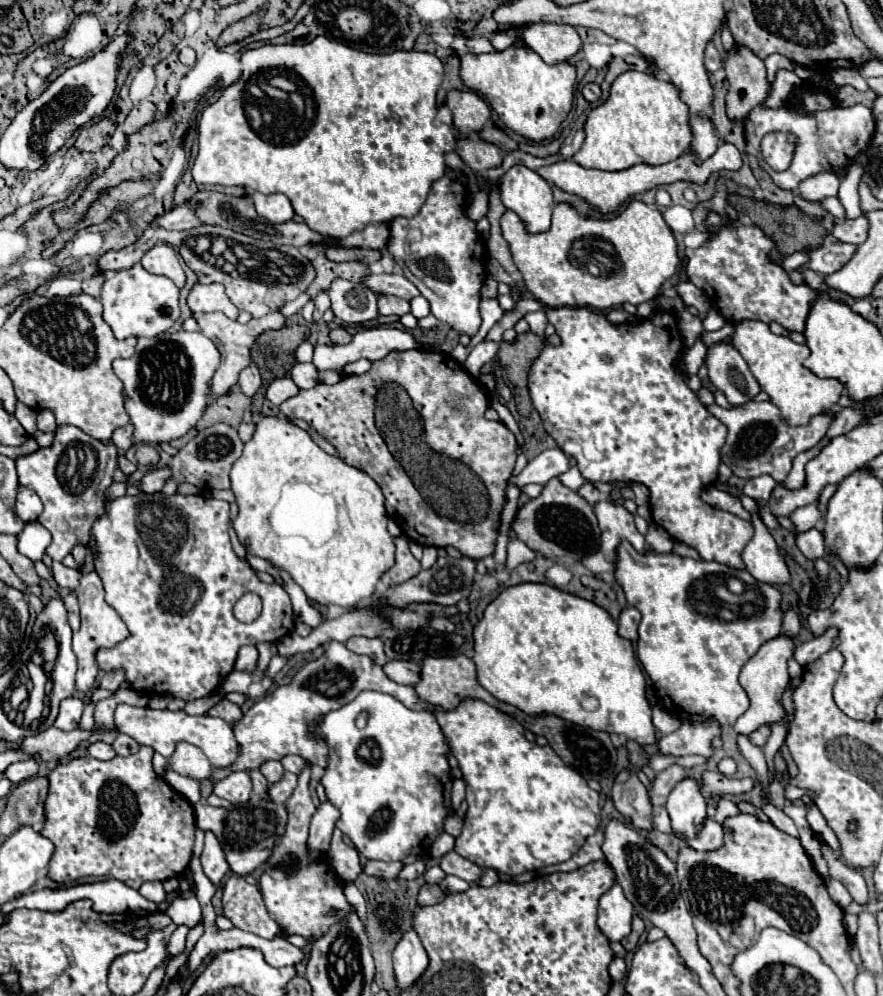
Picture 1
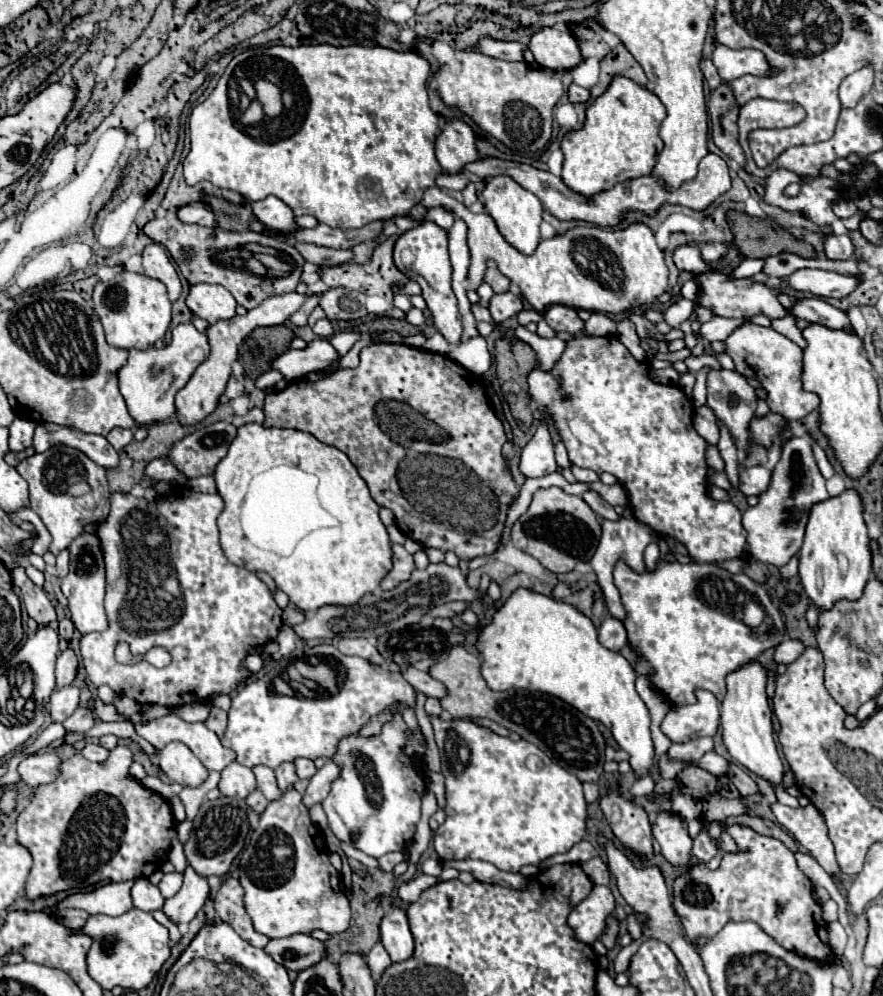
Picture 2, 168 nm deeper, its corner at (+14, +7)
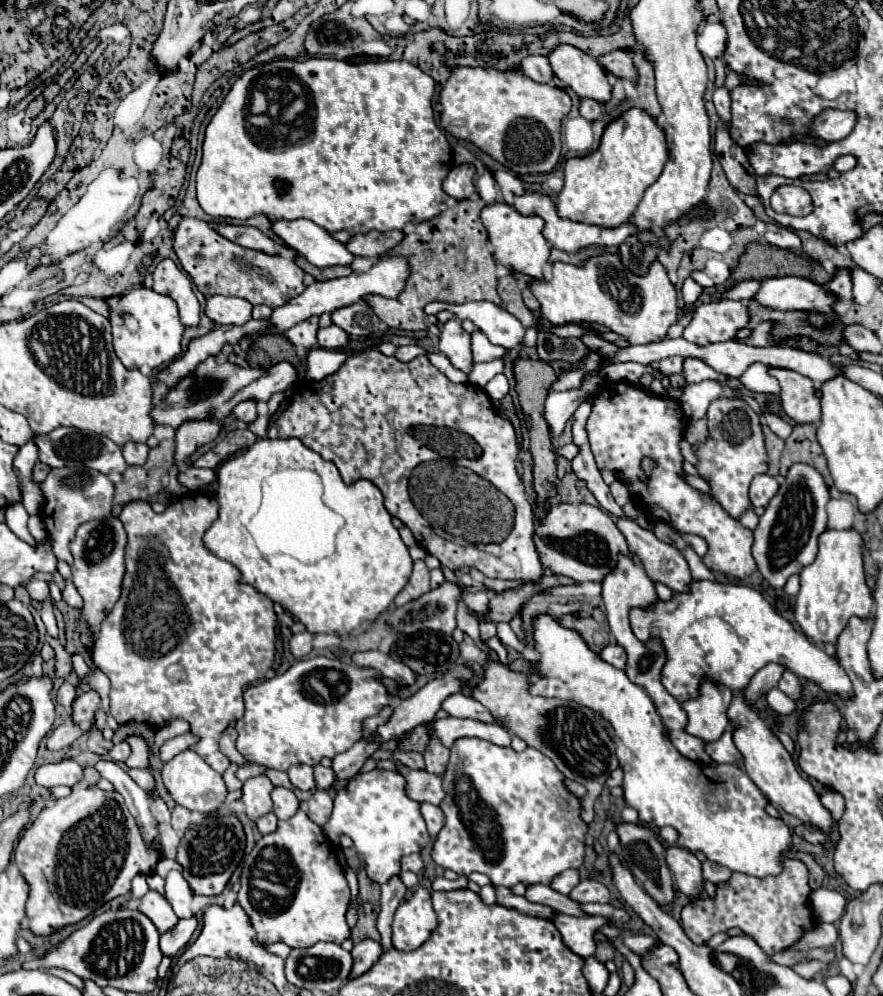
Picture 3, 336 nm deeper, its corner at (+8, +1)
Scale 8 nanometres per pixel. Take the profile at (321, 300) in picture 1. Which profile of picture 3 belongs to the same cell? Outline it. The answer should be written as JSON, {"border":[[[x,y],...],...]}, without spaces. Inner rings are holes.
{"border":[[[308,318],[296,326],[292,326],[290,330],[286,330],[286,338],[300,350],[310,350],[310,348],[316,348],[318,342],[316,342],[316,332],[318,332],[318,318]]]}

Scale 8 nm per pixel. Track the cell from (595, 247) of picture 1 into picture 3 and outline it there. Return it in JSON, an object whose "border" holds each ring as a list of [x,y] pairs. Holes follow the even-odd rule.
{"border":[[[616,252],[592,256],[582,266],[554,262],[550,280],[532,280],[532,276],[520,276],[520,272],[512,272],[512,276],[530,286],[540,302],[542,318],[552,326],[600,324],[618,332],[630,344],[648,344],[662,340],[666,330],[678,320],[676,290],[660,260],[654,260],[644,276],[628,270]]]}

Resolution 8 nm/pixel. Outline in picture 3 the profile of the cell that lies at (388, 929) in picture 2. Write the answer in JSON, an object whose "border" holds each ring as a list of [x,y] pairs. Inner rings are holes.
{"border":[[[418,886],[414,894],[402,902],[392,922],[392,944],[396,950],[412,952],[420,948],[436,928],[436,914],[430,902],[430,890]]]}

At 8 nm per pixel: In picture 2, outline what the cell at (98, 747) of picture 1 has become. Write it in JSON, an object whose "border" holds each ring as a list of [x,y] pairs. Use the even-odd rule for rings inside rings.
{"border":[[[88,744],[88,746],[82,750],[82,756],[88,758],[88,760],[92,760],[92,762],[102,764],[102,762],[106,762],[106,758],[108,758],[108,750],[102,748],[102,746],[96,746],[96,744]]]}

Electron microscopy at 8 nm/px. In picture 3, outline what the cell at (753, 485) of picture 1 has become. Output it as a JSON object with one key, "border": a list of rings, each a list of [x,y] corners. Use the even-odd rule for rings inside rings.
{"border":[[[760,474],[750,484],[750,502],[752,506],[766,506],[778,492],[778,480],[768,474]]]}

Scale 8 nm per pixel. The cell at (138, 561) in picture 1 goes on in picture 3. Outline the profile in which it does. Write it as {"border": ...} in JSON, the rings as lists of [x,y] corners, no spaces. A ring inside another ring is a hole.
{"border":[[[200,492],[180,496],[172,504],[168,504],[162,514],[152,512],[148,502],[134,500],[132,504],[126,504],[122,508],[120,520],[124,524],[124,530],[128,532],[126,574],[124,574],[124,580],[122,580],[122,594],[120,594],[120,600],[110,610],[110,614],[106,616],[106,620],[102,622],[102,630],[100,630],[100,634],[98,634],[98,638],[92,646],[92,664],[96,664],[96,668],[100,668],[110,678],[110,714],[120,724],[136,720],[136,722],[146,722],[154,728],[164,728],[176,718],[188,720],[190,730],[200,738],[200,742],[196,746],[192,746],[192,750],[196,750],[204,758],[206,764],[210,764],[216,772],[222,774],[228,768],[230,760],[218,750],[218,738],[226,730],[230,720],[238,720],[244,714],[244,702],[242,702],[244,688],[254,684],[256,680],[262,680],[266,670],[272,666],[272,660],[274,660],[278,618],[276,618],[276,612],[272,610],[272,600],[268,600],[268,596],[264,596],[262,592],[256,592],[256,588],[252,588],[252,584],[244,584],[240,580],[240,570],[236,566],[228,564],[226,560],[220,560],[216,554],[212,554],[206,548],[204,534],[218,520],[218,502],[216,502],[214,496],[204,496]]]}

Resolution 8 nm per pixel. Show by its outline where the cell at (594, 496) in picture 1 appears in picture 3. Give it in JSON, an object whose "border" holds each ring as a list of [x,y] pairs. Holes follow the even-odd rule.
{"border":[[[616,518],[614,522],[624,534],[630,550],[638,554],[638,558],[646,568],[646,574],[654,582],[662,582],[674,592],[688,590],[692,576],[680,550],[676,550],[666,542],[660,542],[654,536],[654,532],[640,528],[636,522],[628,518]]]}

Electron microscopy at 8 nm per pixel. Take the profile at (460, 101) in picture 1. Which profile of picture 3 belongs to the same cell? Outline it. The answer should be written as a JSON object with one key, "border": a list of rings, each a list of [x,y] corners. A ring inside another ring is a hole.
{"border":[[[460,164],[450,168],[446,180],[444,180],[444,192],[462,200],[468,198],[474,192],[474,166],[472,164]]]}

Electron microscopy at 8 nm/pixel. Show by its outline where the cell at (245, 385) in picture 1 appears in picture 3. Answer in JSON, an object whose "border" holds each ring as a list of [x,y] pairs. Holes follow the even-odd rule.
{"border":[[[244,400],[244,404],[238,404],[232,410],[232,414],[248,424],[248,422],[252,422],[256,418],[256,402],[254,400]]]}

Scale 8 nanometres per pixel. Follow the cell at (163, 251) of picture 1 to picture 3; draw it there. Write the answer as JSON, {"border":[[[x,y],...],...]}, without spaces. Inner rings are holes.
{"border":[[[164,258],[156,264],[152,272],[152,290],[158,294],[170,296],[180,310],[180,320],[184,326],[198,326],[200,322],[200,304],[194,296],[192,282],[188,276],[170,260]]]}

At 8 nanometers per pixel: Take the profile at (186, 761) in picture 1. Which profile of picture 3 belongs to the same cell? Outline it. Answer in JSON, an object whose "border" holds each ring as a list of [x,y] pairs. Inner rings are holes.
{"border":[[[184,750],[184,752],[176,754],[172,760],[168,760],[162,768],[162,780],[176,804],[180,804],[188,810],[198,810],[198,812],[206,812],[206,814],[216,812],[228,794],[222,776],[218,772],[214,772],[194,750]]]}

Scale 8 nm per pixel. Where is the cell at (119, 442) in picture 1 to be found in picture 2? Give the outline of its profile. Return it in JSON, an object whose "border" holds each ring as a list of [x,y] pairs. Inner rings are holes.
{"border":[[[114,428],[114,430],[106,436],[106,440],[114,446],[114,450],[122,450],[122,448],[126,448],[126,446],[134,440],[134,434],[132,434],[132,430]]]}

